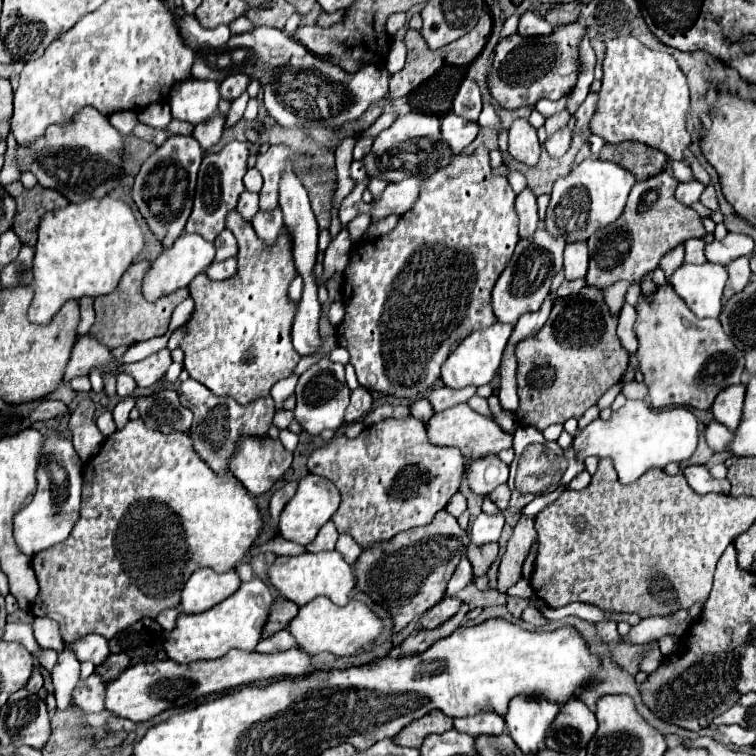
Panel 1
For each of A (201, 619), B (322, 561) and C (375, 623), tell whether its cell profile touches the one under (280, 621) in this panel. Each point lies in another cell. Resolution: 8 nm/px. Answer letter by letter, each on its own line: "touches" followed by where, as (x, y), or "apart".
A: touches (267, 618)
B: touches (291, 600)
C: touches (293, 618)

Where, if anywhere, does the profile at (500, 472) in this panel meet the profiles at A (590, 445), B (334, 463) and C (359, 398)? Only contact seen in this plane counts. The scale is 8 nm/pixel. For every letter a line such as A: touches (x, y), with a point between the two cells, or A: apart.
A: apart
B: touches (465, 469)
C: apart

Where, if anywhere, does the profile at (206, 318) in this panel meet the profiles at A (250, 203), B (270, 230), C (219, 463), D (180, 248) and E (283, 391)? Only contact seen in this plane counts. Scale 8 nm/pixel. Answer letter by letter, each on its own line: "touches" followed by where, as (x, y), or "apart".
A: touches (241, 215)
B: touches (261, 239)
C: touches (226, 395)
D: touches (193, 278)
E: touches (277, 381)

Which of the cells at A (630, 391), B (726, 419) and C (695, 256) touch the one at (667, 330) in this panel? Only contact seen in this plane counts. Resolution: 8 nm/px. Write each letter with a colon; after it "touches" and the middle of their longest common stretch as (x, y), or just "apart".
A: touches (647, 389)
B: touches (723, 390)
C: apart

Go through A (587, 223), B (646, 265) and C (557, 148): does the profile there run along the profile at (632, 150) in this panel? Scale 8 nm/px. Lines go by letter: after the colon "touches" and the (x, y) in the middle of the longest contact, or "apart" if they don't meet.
A: touches (619, 166)
B: touches (650, 176)
C: apart

